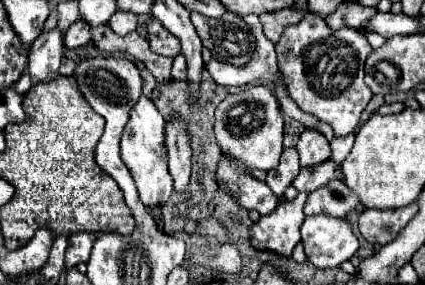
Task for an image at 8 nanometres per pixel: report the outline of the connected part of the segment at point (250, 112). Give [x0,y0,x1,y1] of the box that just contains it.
[215,86,283,172]

